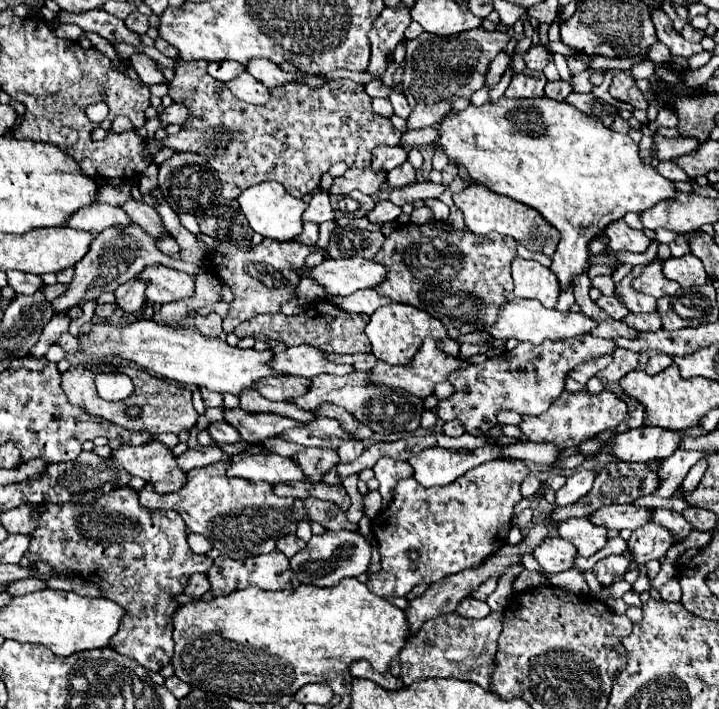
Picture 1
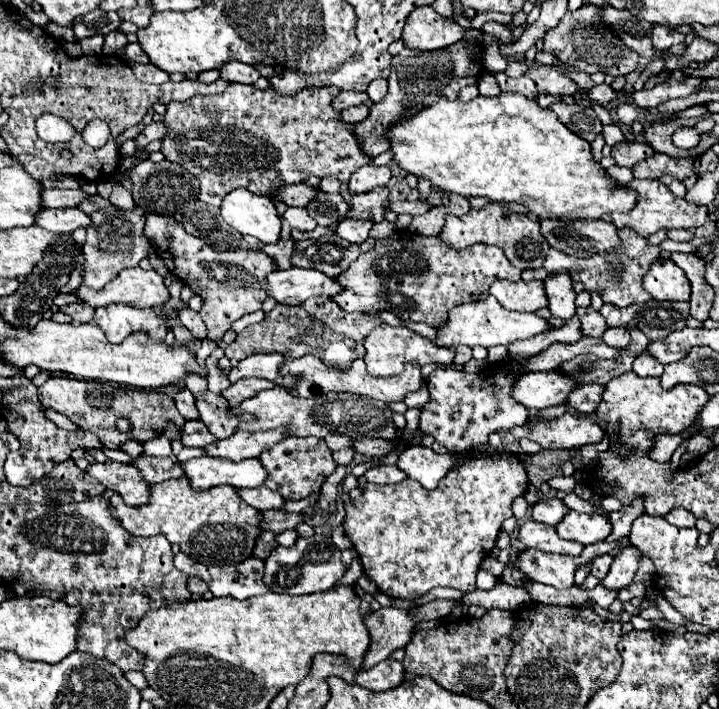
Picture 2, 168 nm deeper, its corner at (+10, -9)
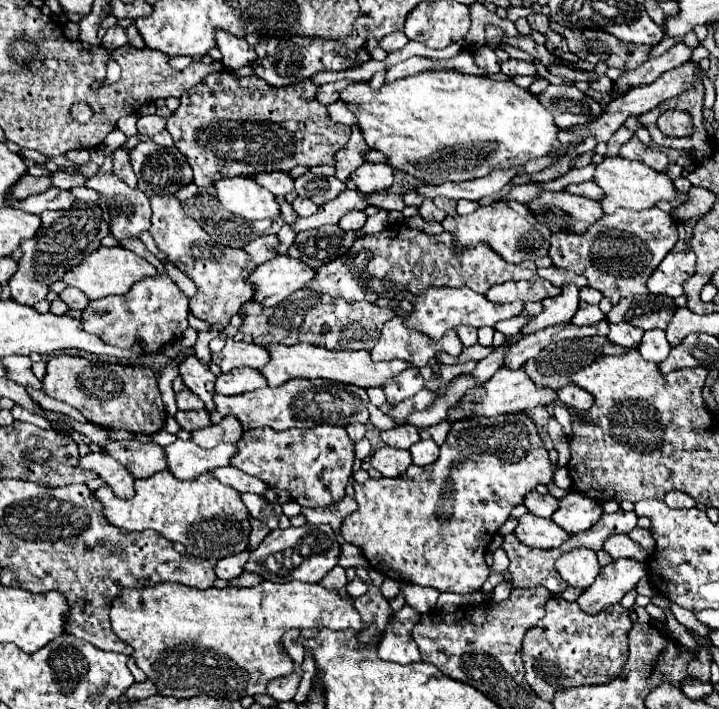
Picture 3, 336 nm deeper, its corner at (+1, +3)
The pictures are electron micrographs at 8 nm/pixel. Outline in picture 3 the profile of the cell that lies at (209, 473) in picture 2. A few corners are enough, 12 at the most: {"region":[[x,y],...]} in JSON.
{"region":[[175,440],[163,446],[167,470],[181,480],[229,466],[235,444],[203,450]]}

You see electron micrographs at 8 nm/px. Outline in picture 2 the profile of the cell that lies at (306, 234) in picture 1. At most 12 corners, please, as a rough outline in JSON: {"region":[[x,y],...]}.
{"region":[[296,240],[266,244],[262,250],[276,260],[278,268],[292,268]]}

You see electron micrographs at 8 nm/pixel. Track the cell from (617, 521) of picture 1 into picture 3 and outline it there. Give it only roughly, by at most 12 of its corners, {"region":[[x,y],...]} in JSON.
{"region":[[581,494],[559,498],[551,520],[569,534],[591,528],[601,504]]}

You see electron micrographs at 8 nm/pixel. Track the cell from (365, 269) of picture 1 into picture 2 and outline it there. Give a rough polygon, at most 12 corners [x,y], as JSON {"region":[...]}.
{"region":[[304,268],[276,270],[268,292],[280,304],[342,292],[336,278]]}

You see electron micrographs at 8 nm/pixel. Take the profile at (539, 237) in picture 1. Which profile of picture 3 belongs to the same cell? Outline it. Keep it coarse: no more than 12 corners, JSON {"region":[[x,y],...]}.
{"region":[[521,202],[445,218],[457,252],[487,244],[509,264],[547,256],[551,232]]}

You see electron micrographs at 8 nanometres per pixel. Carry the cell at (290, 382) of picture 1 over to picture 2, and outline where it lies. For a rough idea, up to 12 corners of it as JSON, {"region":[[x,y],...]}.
{"region":[[244,378],[222,396],[236,408],[242,400],[272,388],[270,380]]}

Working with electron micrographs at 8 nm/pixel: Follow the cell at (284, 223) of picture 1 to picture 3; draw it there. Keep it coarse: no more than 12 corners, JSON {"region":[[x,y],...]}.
{"region":[[223,178],[217,200],[245,220],[279,216],[275,196],[251,178]]}

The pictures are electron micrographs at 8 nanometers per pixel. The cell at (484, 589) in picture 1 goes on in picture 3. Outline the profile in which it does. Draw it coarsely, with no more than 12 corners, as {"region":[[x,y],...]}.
{"region":[[411,606],[395,612],[379,658],[397,664],[419,662],[411,630],[419,614]]}

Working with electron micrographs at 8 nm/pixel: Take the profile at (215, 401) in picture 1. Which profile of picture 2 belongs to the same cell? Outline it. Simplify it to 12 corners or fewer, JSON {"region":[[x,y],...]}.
{"region":[[188,388],[178,390],[178,412],[186,420],[198,418],[194,394]]}

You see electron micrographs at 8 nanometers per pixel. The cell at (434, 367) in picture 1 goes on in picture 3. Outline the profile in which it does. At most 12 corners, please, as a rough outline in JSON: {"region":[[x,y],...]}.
{"region":[[269,344],[267,386],[325,378],[379,386],[409,368],[365,350]]}

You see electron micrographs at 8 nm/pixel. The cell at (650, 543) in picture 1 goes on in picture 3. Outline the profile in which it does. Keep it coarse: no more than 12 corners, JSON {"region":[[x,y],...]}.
{"region":[[615,560],[577,598],[587,614],[619,602],[645,574],[643,562]]}

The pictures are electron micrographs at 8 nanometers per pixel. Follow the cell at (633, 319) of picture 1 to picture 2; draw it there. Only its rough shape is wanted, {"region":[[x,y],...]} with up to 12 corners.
{"region":[[622,326],[608,328],[602,340],[614,348],[626,348],[632,342]]}

